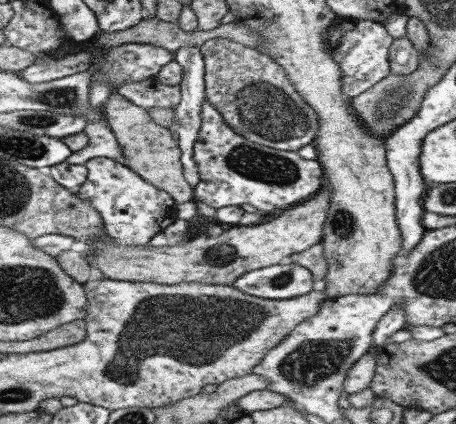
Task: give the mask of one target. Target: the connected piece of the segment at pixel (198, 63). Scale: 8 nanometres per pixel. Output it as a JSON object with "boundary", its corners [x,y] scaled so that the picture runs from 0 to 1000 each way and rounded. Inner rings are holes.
{"boundary":[[[401,108],[384,123],[384,144],[399,158],[401,182],[395,196],[397,236],[379,262],[390,281],[390,292],[375,300],[397,356],[397,382],[401,384],[401,415],[410,429],[430,439],[439,432],[436,401],[425,380],[425,340],[434,330],[434,316],[443,297],[441,245],[450,233],[450,142],[436,111]]]}

